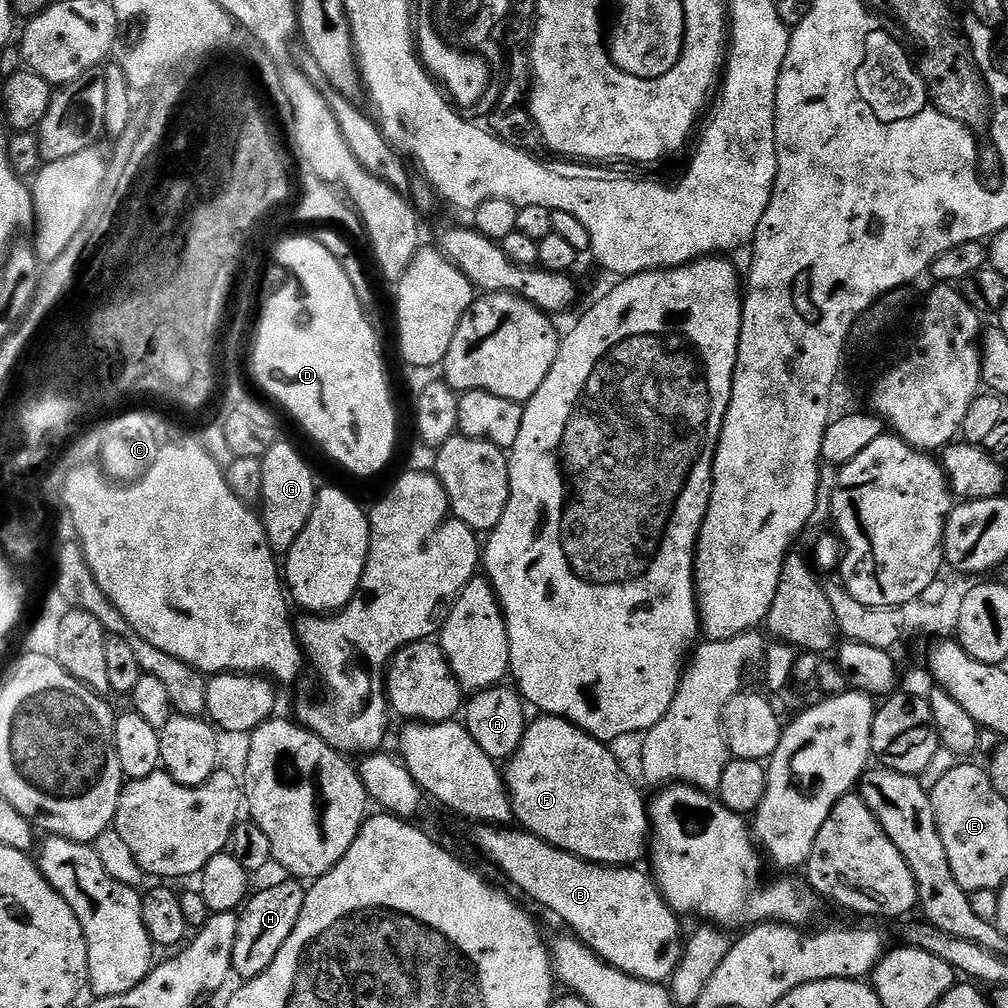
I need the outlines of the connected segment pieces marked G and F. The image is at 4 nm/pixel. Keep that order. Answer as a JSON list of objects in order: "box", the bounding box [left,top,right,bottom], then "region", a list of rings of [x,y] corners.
[{"box":[260,442,318,554],"region":[[[278,442],[264,455],[264,473],[262,474],[262,494],[260,500],[264,529],[273,552],[287,554],[294,542],[298,542],[298,534],[306,530],[306,522],[310,522],[310,514],[316,505],[318,483],[312,468],[300,457],[300,452],[292,444]]]},{"box":[503,714,650,866],"region":[[[547,714],[541,715],[539,717],[541,720],[534,719],[527,725],[527,728],[524,731],[524,737],[521,740],[521,744],[518,746],[517,750],[513,755],[510,757],[510,759],[507,761],[508,765],[508,772],[507,768],[506,771],[503,773],[504,777],[504,783],[508,785],[508,797],[512,799],[512,815],[514,817],[515,823],[519,825],[521,829],[525,832],[533,832],[538,838],[542,838],[544,841],[546,841],[548,844],[554,845],[556,848],[561,848],[563,852],[569,852],[570,854],[574,854],[578,858],[582,858],[583,860],[588,860],[592,864],[607,864],[609,866],[636,866],[639,865],[641,862],[640,859],[645,859],[646,853],[649,851],[650,848],[650,808],[649,805],[646,803],[644,804],[644,796],[642,793],[640,793],[641,785],[637,783],[635,784],[634,781],[631,780],[630,777],[628,777],[628,772],[626,769],[623,768],[622,765],[620,765],[620,760],[618,757],[615,756],[614,753],[611,752],[609,745],[605,743],[605,741],[602,740],[595,740],[592,736],[589,736],[588,733],[583,732],[581,728],[578,727],[576,724],[571,724],[568,720],[564,720],[561,718],[561,716],[549,716]]]}]

